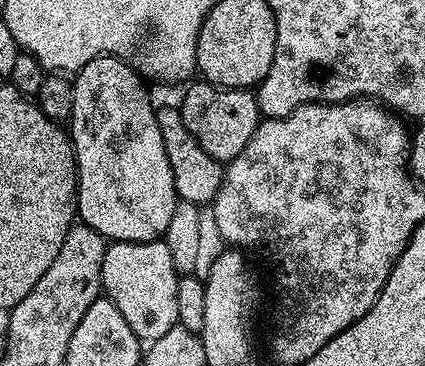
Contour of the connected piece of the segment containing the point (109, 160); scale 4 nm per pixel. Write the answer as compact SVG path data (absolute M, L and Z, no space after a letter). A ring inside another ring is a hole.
M98 55L85 64L73 79L69 134L75 146L77 215L82 226L91 227L104 239L117 243L144 243L162 239L169 229L177 202L173 169L169 165L169 157L165 157L165 141L155 116L157 107L151 104L142 82L144 80L139 72L119 55Z

